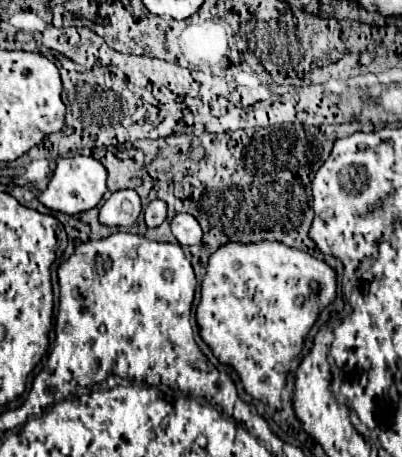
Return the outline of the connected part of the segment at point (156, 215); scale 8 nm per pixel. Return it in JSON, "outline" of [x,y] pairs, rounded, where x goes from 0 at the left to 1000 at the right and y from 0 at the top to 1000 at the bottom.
{"outline":[[[403,438],[373,442],[373,446],[363,451],[363,460],[358,460],[358,477],[363,477],[368,499],[398,495],[398,490],[413,481],[413,442],[403,442]]]}

